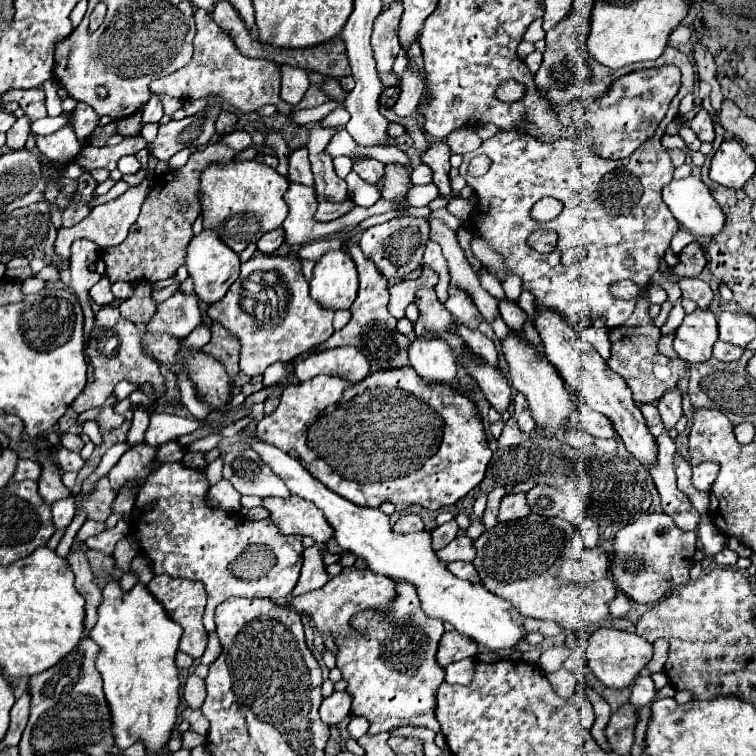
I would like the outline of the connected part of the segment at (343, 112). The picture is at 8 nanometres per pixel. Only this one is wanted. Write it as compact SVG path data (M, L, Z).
M339 105L335 111L331 111L331 113L323 119L323 125L329 125L329 127L337 125L337 127L343 127L347 121L349 121L349 113L347 113L347 109L345 109L343 105Z

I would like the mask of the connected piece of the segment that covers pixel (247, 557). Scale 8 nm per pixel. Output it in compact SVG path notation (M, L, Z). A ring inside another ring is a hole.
M139 443L133 449L129 449L109 473L109 481L115 491L119 491L119 487L125 481L141 483L135 505L139 509L145 507L147 511L138 512L135 520L139 522L135 524L133 531L139 535L139 545L141 545L143 553L151 559L153 573L155 575L165 573L169 577L179 577L179 579L193 579L193 581L201 581L205 585L207 607L205 607L205 615L203 615L203 627L207 631L215 629L213 617L215 617L217 605L229 597L249 597L249 599L259 597L259 599L273 599L273 601L285 599L293 591L293 587L299 579L301 565L303 565L301 537L299 535L289 535L289 537L279 535L279 531L271 519L251 521L245 517L235 517L235 513L227 513L221 509L209 509L205 503L205 495L209 491L209 483L207 483L205 475L195 469L185 467L183 463L163 463L157 469L153 469L155 451L157 451L157 447Z

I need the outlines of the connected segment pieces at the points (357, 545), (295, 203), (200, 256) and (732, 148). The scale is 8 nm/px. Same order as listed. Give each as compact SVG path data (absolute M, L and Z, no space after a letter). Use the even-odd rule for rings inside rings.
M243 427L239 435L255 453L259 453L261 461L269 465L273 473L281 477L281 481L285 481L287 489L293 495L299 495L315 503L323 511L327 523L333 527L333 539L343 551L365 559L367 567L375 573L381 573L393 579L405 579L413 583L417 587L421 607L429 617L437 617L441 621L451 623L459 633L471 637L473 641L483 645L487 651L515 649L521 641L525 641L527 631L523 629L521 613L513 609L509 601L489 593L483 585L473 585L469 581L455 577L447 569L447 565L439 561L439 557L435 555L431 547L431 535L427 531L407 533L407 535L395 533L389 527L389 517L383 511L371 509L371 507L359 507L347 499L341 499L341 495L327 489L295 457L289 457L281 449L259 441L255 433L251 433L247 427Z
M289 183L289 189L285 193L285 203L289 205L289 215L285 217L283 221L283 227L285 227L285 243L289 245L303 245L303 243L309 243L309 241L315 241L315 239L321 239L321 237L327 237L329 233L335 233L335 231L343 231L345 227L353 227L353 225L359 225L363 219L371 217L371 215L379 215L379 213L387 213L391 211L391 203L385 201L385 199L379 199L373 207L369 209L363 209L363 207L355 207L351 213L347 213L345 217L337 219L337 221L329 221L329 223L317 223L313 219L313 213L317 209L317 197L315 197L315 189L313 187L307 187L307 185L301 185L301 183Z
M201 231L201 235L193 237L193 241L189 243L185 265L189 269L189 275L193 277L197 297L207 305L221 301L231 283L239 277L239 255L231 251L225 243L221 243L219 237L211 231Z
M725 139L711 163L711 179L729 189L741 189L755 173L753 157L737 139Z

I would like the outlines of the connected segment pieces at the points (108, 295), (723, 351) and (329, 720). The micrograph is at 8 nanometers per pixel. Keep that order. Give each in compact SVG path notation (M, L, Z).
M101 278L90 290L90 296L101 307L110 304L115 297L111 292L111 283L108 278Z
M717 341L713 345L713 357L719 359L719 361L735 361L743 355L745 349L741 347L735 347L735 345L729 345L729 343L723 343L723 341Z
M333 691L321 703L321 709L319 709L321 721L327 725L341 723L345 717L349 717L351 701L353 701L353 697L349 695L349 691Z

